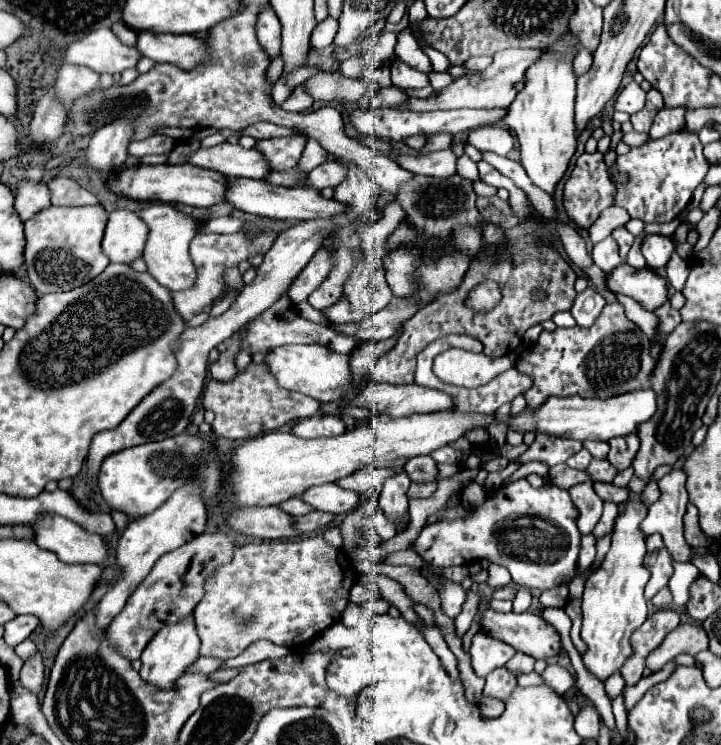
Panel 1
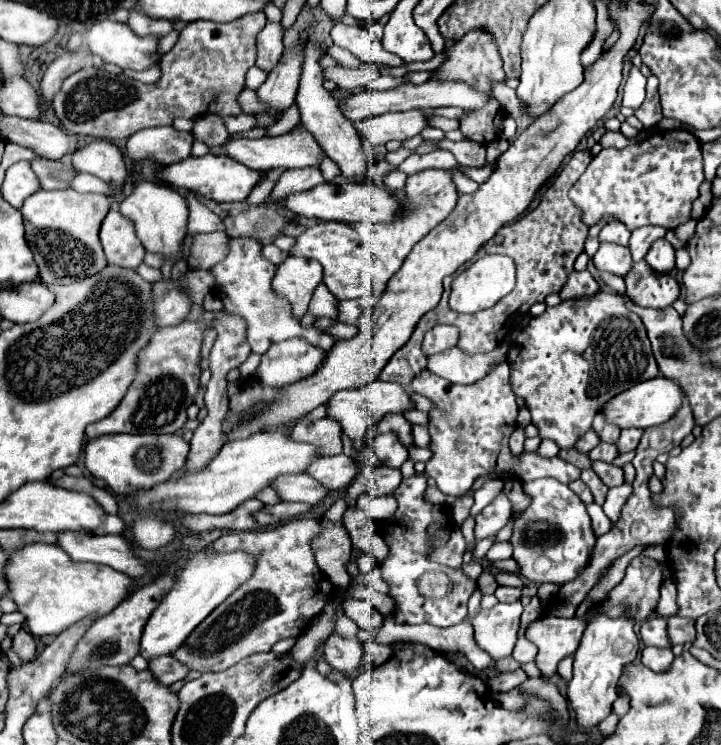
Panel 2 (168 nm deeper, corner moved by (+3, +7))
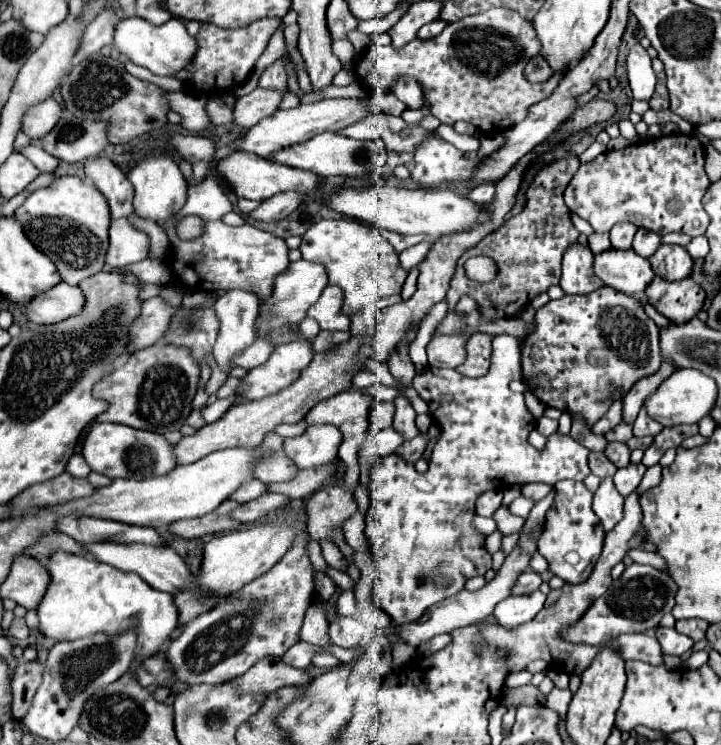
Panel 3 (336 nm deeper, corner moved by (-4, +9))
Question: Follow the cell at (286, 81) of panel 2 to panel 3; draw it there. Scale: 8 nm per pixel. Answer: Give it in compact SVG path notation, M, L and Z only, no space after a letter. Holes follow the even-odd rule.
M255 88L251 94L237 98L235 102L235 124L241 128L251 128L263 118L269 118L279 110L283 96L289 90L263 90Z

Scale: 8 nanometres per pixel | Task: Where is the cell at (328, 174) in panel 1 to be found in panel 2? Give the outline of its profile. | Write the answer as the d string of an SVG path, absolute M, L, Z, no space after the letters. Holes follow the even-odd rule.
M300 168L300 170L286 170L280 180L276 182L274 190L270 192L270 202L284 200L290 194L310 190L318 184L324 184L320 168Z

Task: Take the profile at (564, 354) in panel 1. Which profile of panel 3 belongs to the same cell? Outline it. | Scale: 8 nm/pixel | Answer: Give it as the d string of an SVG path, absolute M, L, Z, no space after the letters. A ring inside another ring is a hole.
M603 286L591 294L567 294L537 310L533 330L521 342L521 366L527 388L545 406L571 416L581 416L587 426L593 426L593 422L597 422L609 410L611 402L623 398L637 380L659 370L659 328L643 312L643 304L639 300L619 294L619 290L611 290L609 286Z

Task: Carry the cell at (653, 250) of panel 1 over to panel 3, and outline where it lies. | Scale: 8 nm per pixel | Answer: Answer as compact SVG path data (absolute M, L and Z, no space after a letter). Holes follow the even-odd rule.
M663 244L649 258L649 262L657 276L671 280L671 282L687 278L693 268L693 258L687 254L683 246L675 246L675 244Z

